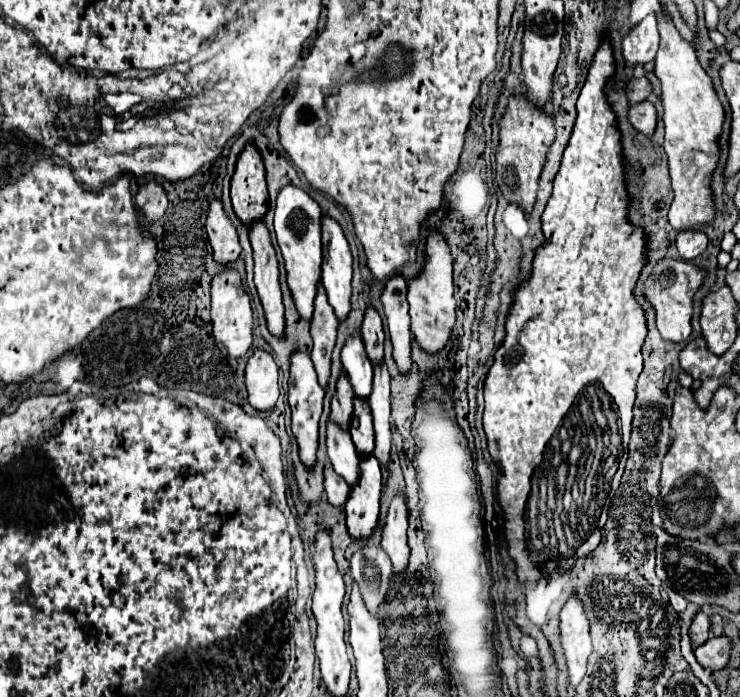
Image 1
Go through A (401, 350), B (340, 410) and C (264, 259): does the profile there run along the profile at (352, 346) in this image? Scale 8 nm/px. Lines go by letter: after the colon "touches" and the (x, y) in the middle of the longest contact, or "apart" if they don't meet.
A: apart
B: touches (350, 384)
C: apart

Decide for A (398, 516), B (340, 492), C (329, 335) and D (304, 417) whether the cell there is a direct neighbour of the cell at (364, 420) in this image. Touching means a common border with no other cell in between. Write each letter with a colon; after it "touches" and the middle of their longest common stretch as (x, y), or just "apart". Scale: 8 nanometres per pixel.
A: apart
B: apart
C: apart
D: apart

